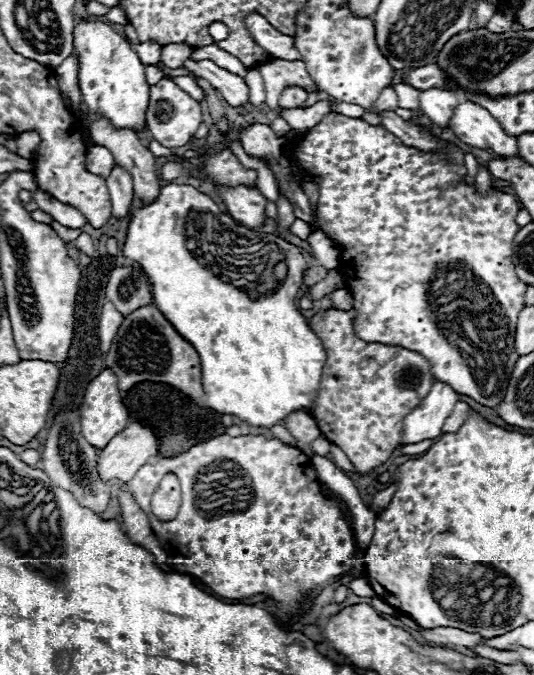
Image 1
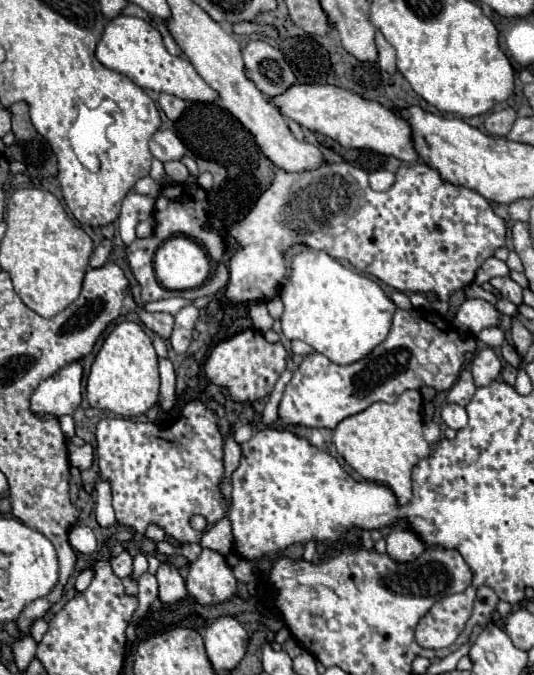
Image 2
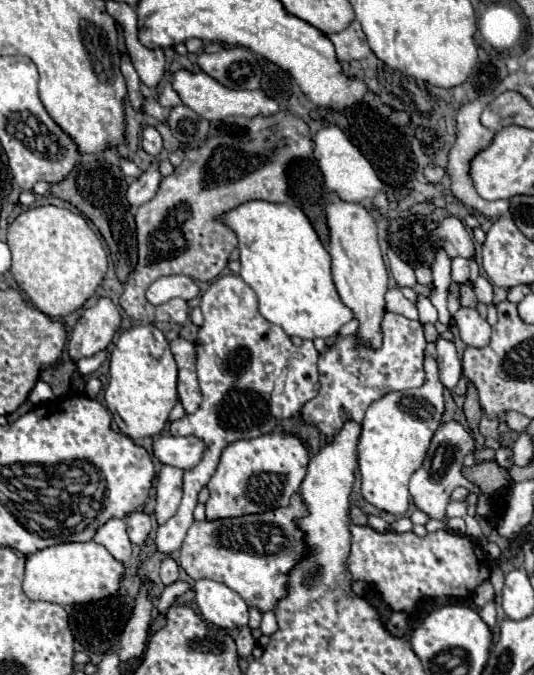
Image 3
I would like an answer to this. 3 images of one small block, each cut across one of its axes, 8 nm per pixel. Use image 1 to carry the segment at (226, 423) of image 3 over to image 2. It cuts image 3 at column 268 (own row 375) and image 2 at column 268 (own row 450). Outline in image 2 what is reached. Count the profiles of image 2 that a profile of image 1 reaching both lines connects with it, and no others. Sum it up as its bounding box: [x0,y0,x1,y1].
[204,330,286,402]

